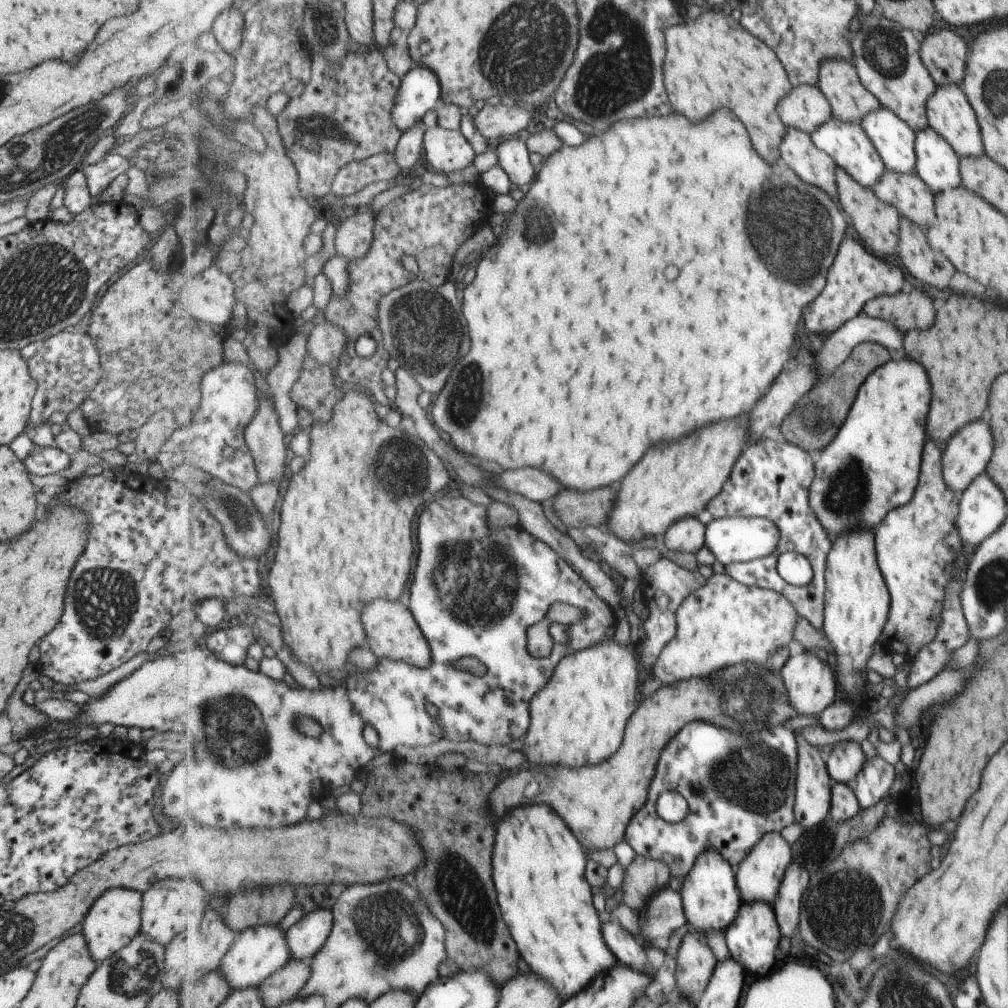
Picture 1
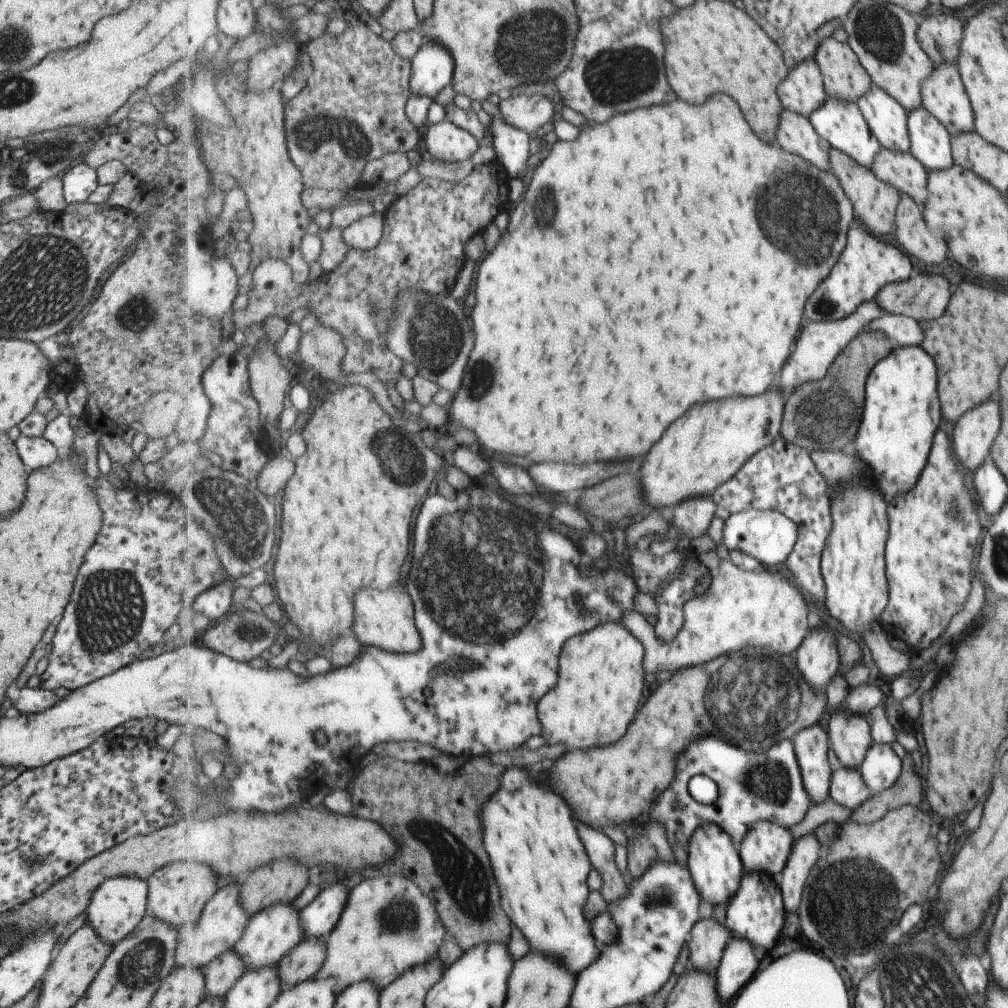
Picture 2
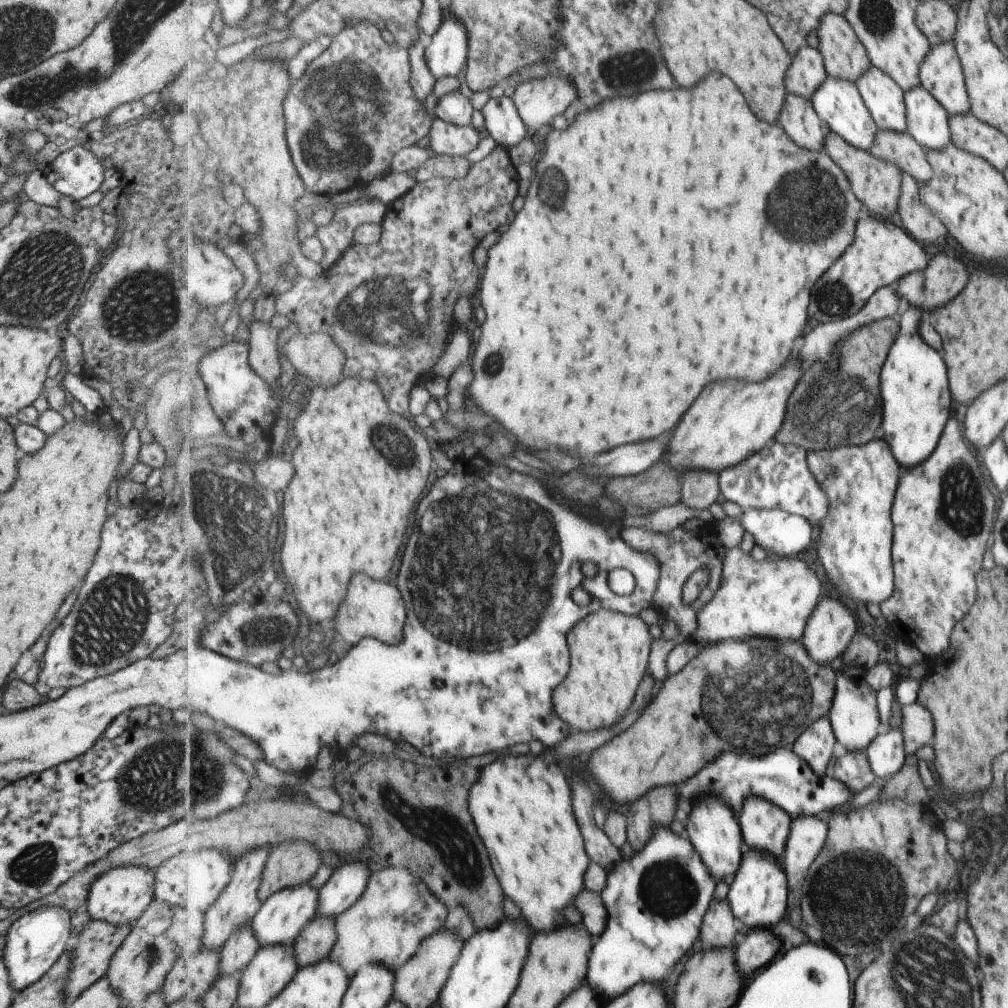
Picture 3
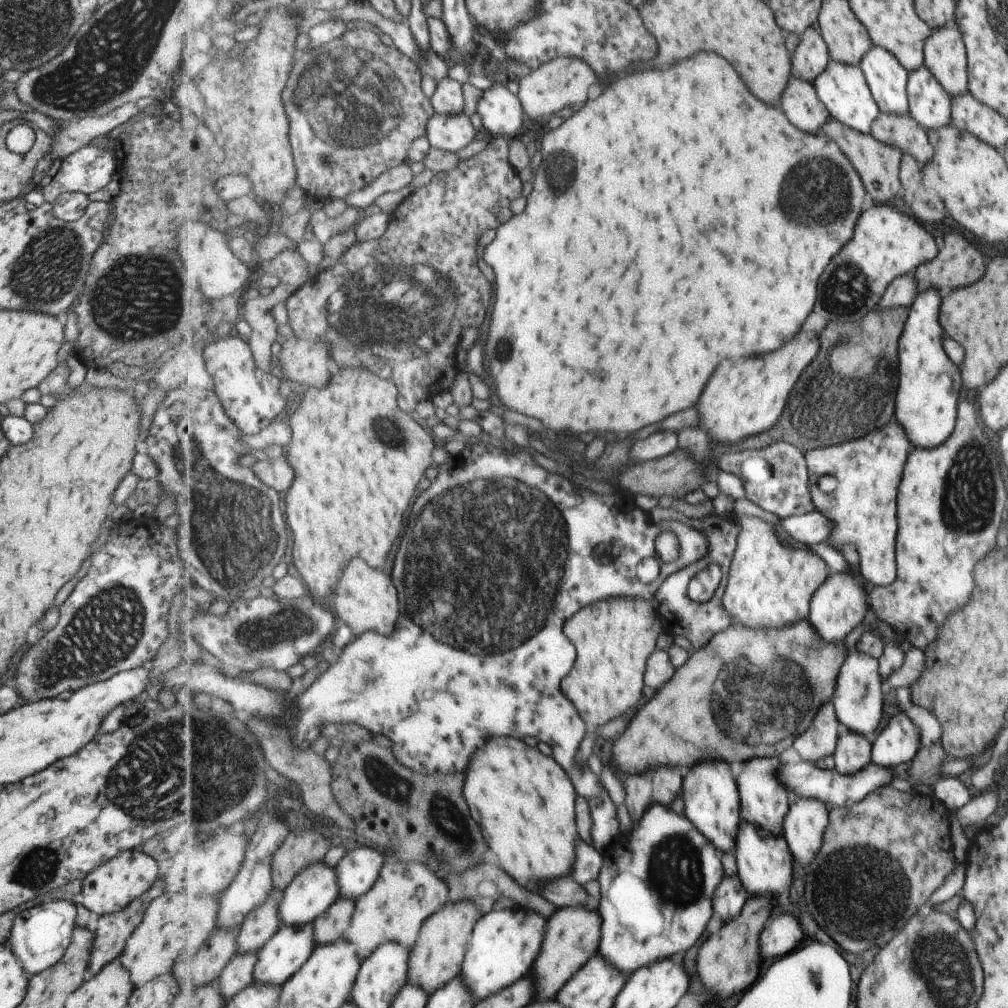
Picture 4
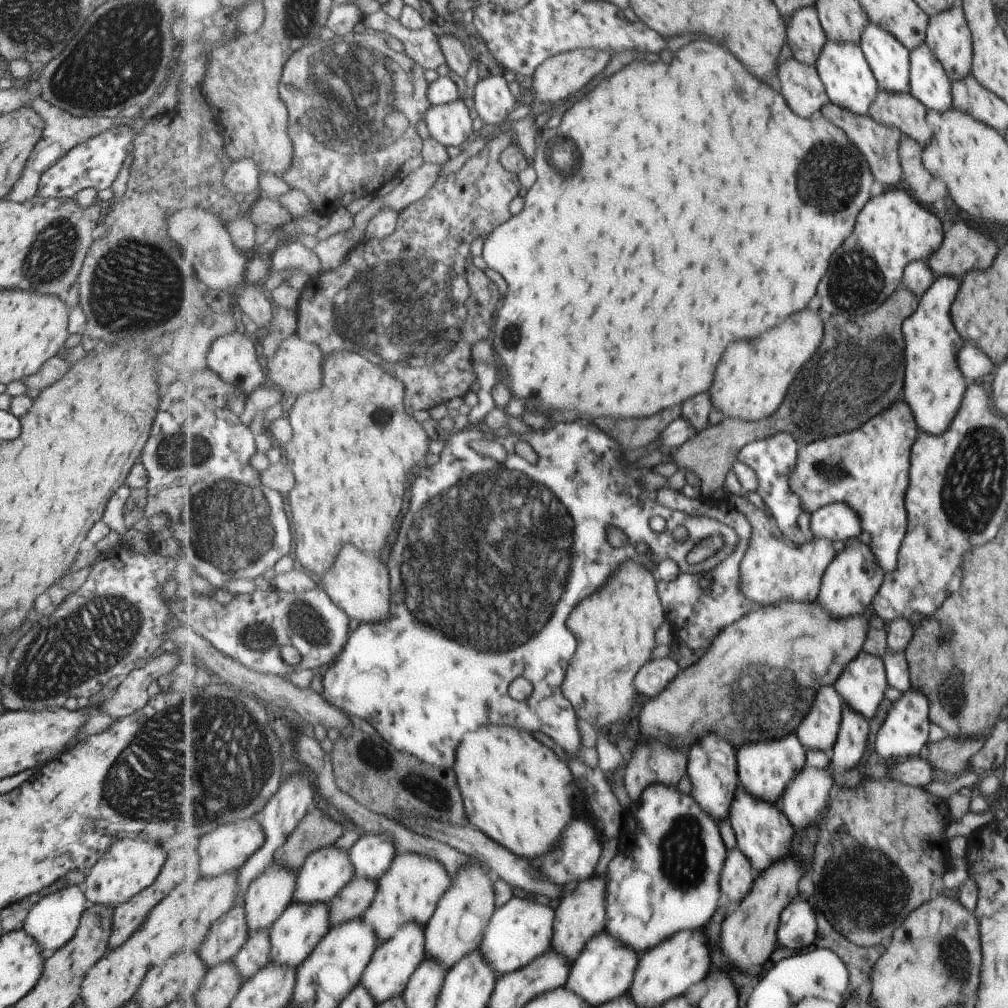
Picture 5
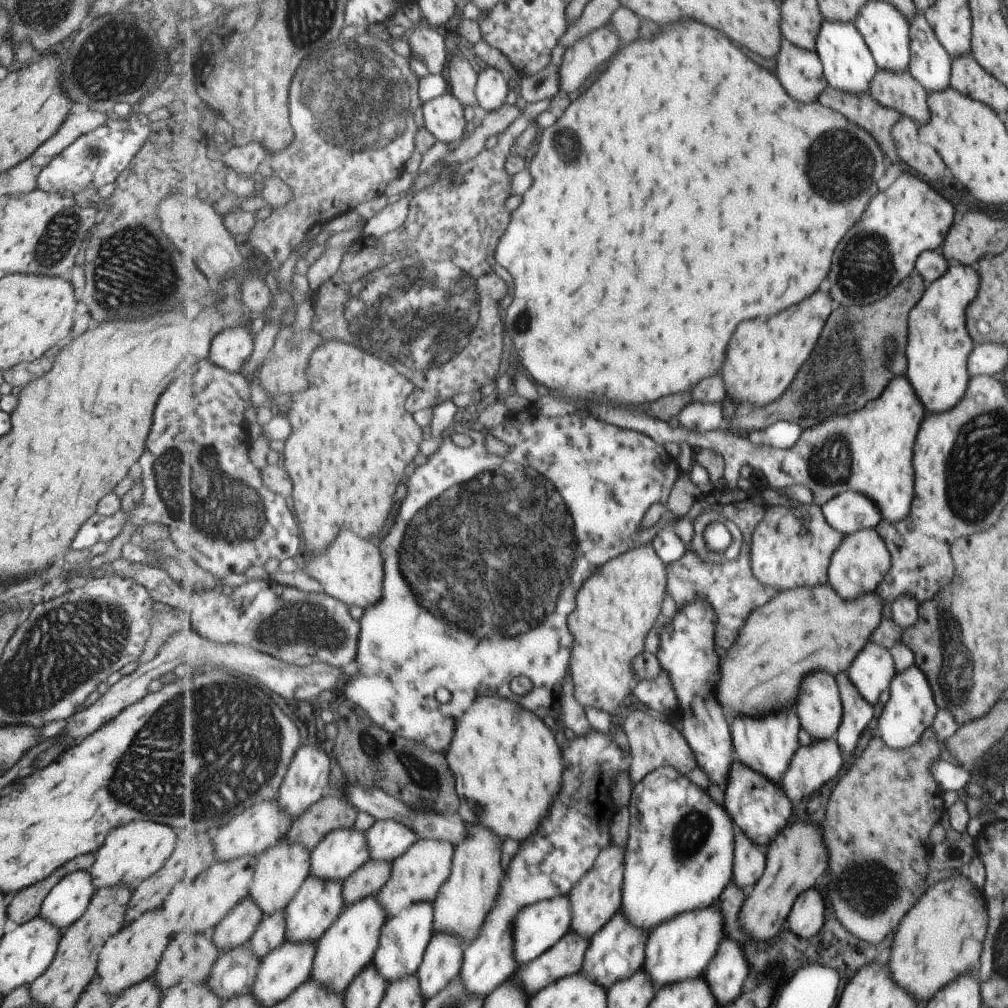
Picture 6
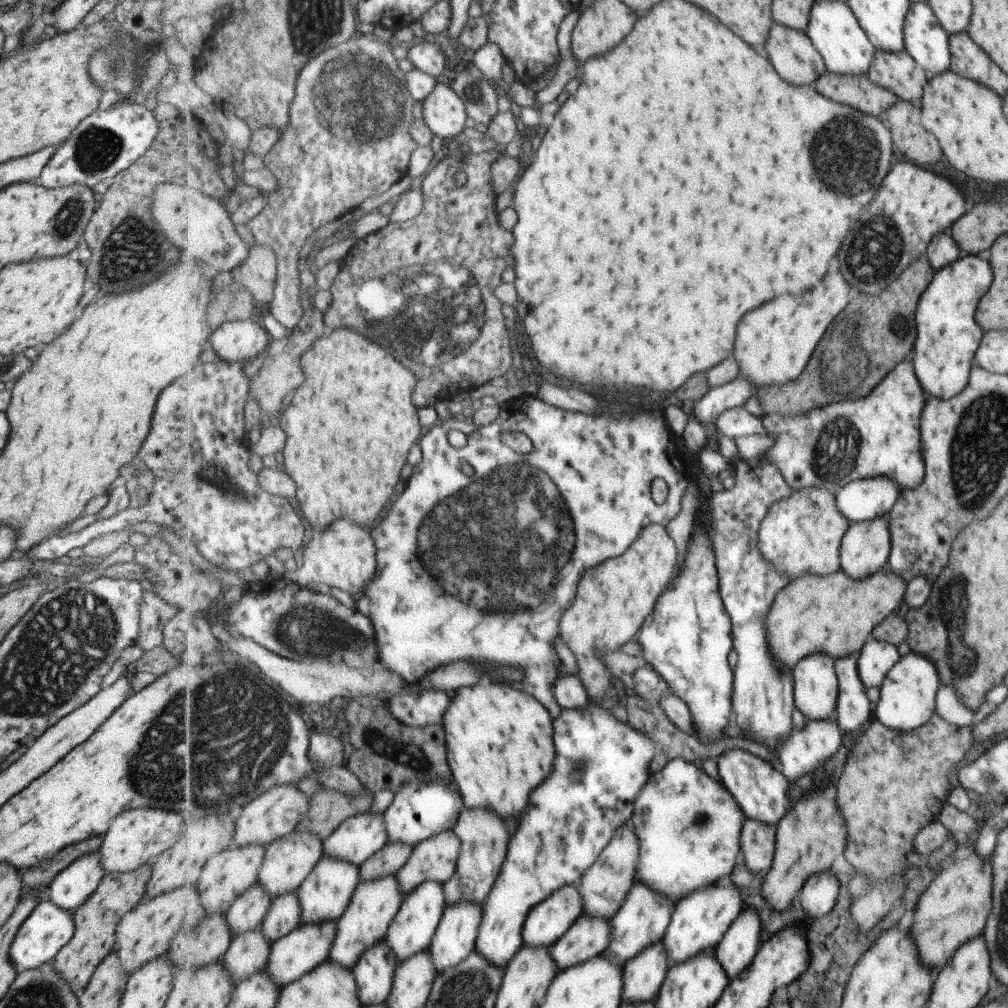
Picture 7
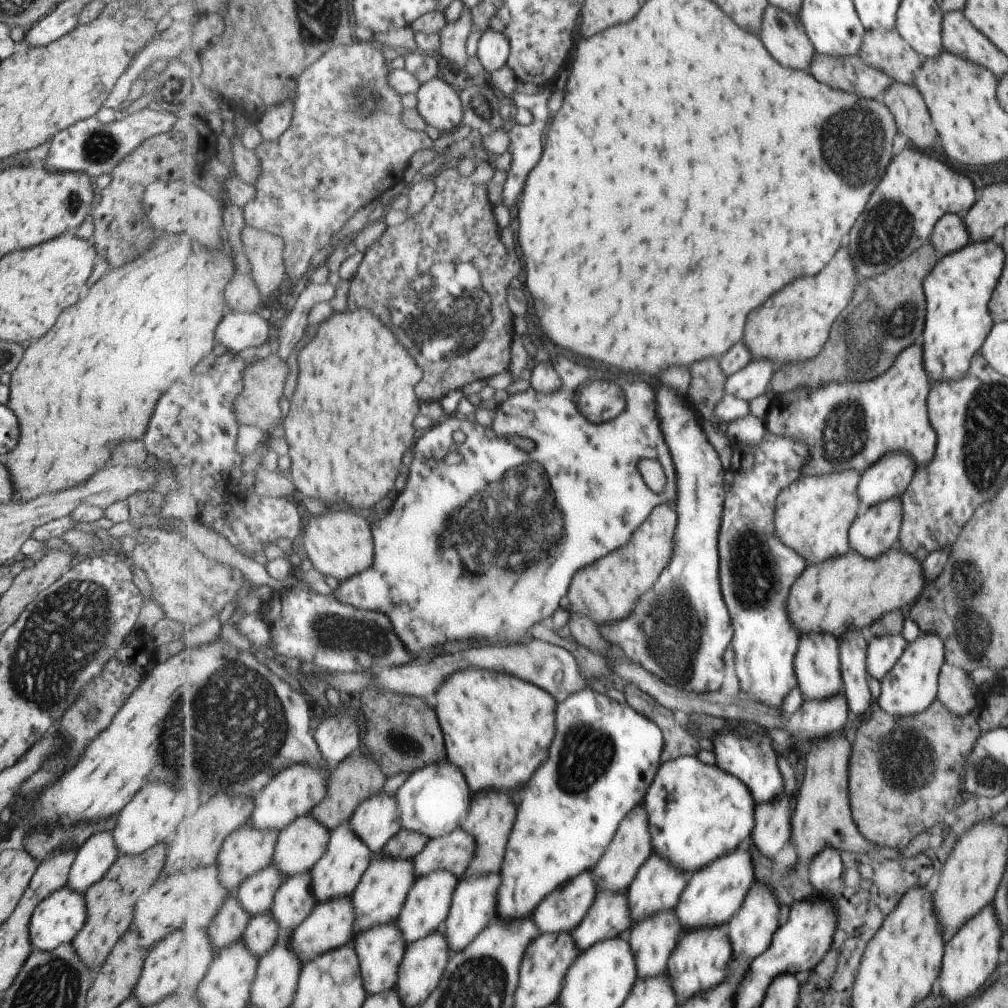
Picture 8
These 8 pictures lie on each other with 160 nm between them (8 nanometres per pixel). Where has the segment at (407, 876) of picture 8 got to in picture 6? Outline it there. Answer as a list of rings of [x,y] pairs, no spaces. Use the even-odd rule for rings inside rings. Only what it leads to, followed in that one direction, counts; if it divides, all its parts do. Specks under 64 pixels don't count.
[[[377,895],[362,898],[346,907],[334,926],[317,942],[318,952],[311,979],[345,994],[354,978],[374,962],[381,943],[382,930],[388,920],[388,912]]]

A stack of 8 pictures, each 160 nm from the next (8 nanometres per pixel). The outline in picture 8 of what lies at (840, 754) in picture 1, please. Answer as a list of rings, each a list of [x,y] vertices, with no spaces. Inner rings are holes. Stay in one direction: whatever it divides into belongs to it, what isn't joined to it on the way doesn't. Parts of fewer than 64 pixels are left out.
[[[901,633],[870,638],[867,647],[867,672],[880,681],[901,658],[906,644]]]

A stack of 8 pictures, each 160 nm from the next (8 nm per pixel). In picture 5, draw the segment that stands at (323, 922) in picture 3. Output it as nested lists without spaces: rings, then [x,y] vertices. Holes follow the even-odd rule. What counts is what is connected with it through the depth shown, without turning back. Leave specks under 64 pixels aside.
[[[355,876],[347,886],[329,902],[331,928],[351,919],[362,918],[373,904],[378,891],[378,880]]]

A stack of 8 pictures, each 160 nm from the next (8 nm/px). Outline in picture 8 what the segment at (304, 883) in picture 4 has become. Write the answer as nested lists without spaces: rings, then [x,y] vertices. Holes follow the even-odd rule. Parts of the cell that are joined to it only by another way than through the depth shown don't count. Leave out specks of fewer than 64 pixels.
[[[381,791],[362,802],[350,819],[354,831],[370,846],[373,854],[383,852],[387,843],[403,829],[398,796]]]

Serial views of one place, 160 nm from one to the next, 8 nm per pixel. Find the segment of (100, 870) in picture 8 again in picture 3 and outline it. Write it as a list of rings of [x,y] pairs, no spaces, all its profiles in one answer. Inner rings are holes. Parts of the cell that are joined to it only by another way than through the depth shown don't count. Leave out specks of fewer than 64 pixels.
[[[58,906],[39,907],[26,911],[7,928],[2,961],[7,969],[10,985],[15,993],[43,976],[70,944],[69,919],[71,913]]]

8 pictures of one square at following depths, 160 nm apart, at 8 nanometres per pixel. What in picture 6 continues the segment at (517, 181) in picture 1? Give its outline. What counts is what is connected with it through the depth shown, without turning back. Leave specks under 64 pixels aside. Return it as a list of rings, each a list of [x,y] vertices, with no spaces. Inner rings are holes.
[[[487,66],[478,76],[476,93],[480,106],[488,112],[506,105],[509,90],[514,86],[498,68]]]

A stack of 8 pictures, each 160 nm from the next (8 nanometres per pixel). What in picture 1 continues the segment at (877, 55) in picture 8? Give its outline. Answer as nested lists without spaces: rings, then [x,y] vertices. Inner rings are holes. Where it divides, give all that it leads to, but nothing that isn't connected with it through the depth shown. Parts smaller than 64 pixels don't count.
[[[884,170],[873,191],[880,201],[899,210],[903,218],[924,231],[937,222],[933,193],[919,180],[918,173],[895,174]]]

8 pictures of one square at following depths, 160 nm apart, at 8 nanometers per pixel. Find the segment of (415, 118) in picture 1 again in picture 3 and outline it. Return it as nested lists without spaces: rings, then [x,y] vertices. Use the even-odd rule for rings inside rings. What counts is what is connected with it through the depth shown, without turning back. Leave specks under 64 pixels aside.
[[[451,11],[444,12],[440,29],[426,50],[430,71],[437,79],[455,77],[468,62],[470,36],[467,25]]]

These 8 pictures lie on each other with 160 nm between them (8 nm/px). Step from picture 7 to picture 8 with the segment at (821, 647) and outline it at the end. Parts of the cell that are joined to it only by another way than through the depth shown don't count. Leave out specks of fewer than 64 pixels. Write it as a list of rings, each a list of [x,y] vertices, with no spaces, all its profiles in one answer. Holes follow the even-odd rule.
[[[890,548],[882,555],[877,555],[872,559],[861,556],[858,552],[850,549],[846,555],[807,566],[806,571],[790,590],[788,611],[800,632],[800,636],[803,633],[815,631],[833,633],[835,636],[842,638],[847,631],[853,629],[861,631],[869,628],[874,620],[881,618],[886,612],[894,611],[901,606],[907,606],[907,604],[911,605],[925,589],[927,582],[924,579],[923,572],[923,564],[914,556],[908,555],[899,548]]]

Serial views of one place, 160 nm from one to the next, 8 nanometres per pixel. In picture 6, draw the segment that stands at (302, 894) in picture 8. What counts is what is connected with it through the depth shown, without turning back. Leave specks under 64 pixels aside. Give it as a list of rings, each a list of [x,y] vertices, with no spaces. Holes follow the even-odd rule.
[[[285,910],[265,915],[249,942],[251,948],[261,958],[265,958],[267,954],[279,948],[286,941],[286,926]]]

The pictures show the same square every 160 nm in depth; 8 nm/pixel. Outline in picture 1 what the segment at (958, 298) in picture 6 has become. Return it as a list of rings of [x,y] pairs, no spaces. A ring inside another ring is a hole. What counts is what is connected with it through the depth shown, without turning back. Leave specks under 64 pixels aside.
[[[900,354],[895,360],[889,360],[871,372],[858,389],[857,398],[851,404],[841,430],[837,432],[835,440],[823,448],[819,460],[815,462],[815,480],[809,488],[809,504],[832,539],[853,530],[874,532],[889,510],[902,507],[911,500],[917,485],[919,458],[922,458],[929,396],[931,388],[923,366]]]

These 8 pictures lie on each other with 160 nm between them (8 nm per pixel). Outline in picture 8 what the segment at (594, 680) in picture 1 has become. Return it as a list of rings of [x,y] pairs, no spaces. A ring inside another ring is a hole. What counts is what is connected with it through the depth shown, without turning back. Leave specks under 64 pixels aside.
[[[659,504],[641,523],[627,544],[574,574],[566,599],[570,604],[571,614],[589,615],[599,626],[628,617],[634,611],[639,597],[657,584],[665,567],[669,566],[674,555],[674,536],[677,528],[676,506]]]

